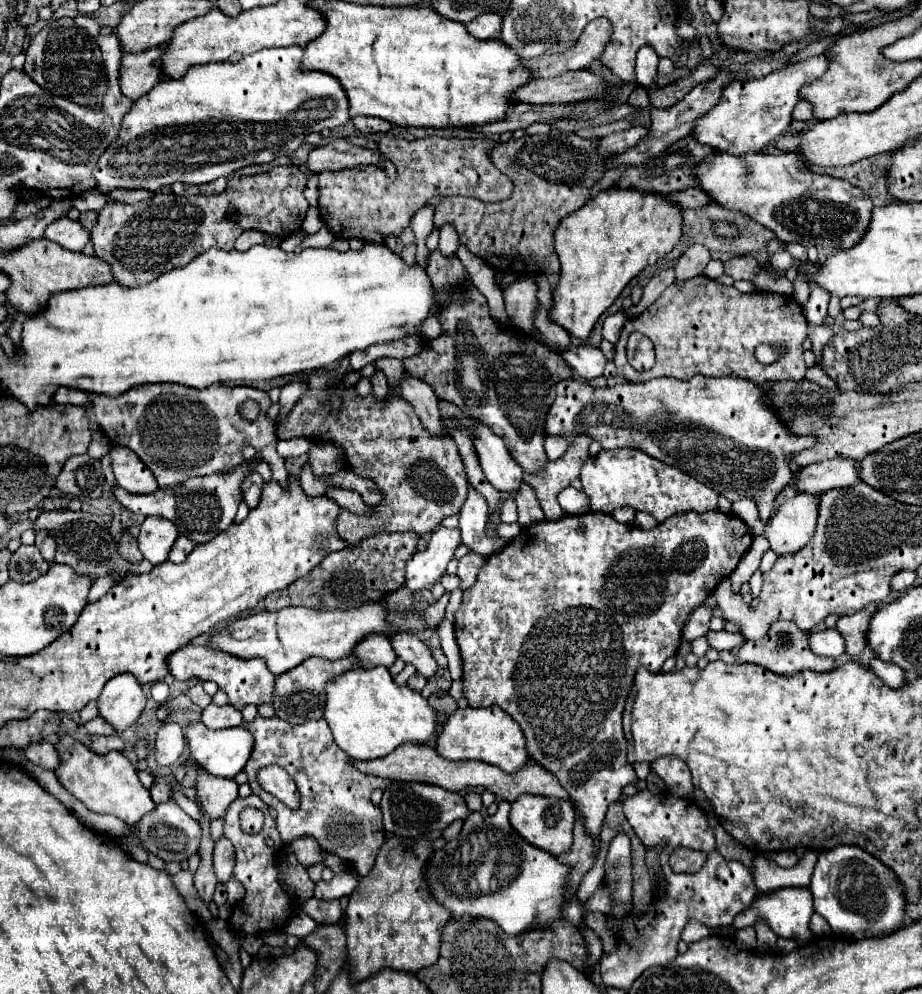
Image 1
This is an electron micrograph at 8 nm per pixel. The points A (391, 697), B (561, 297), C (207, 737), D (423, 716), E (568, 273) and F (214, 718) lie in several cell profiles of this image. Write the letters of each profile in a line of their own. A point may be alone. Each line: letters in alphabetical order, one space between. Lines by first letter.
A D
B E
C
F

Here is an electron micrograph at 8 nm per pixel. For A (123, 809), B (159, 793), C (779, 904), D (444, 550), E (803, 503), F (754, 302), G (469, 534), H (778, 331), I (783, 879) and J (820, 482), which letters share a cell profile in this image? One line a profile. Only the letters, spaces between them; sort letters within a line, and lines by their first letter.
A
B
C
D
E
F H
G
I
J

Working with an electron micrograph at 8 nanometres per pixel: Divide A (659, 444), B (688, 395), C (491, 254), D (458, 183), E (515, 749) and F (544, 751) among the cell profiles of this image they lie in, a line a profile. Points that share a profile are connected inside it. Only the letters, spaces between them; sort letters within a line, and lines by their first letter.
A B
C
D
E
F

